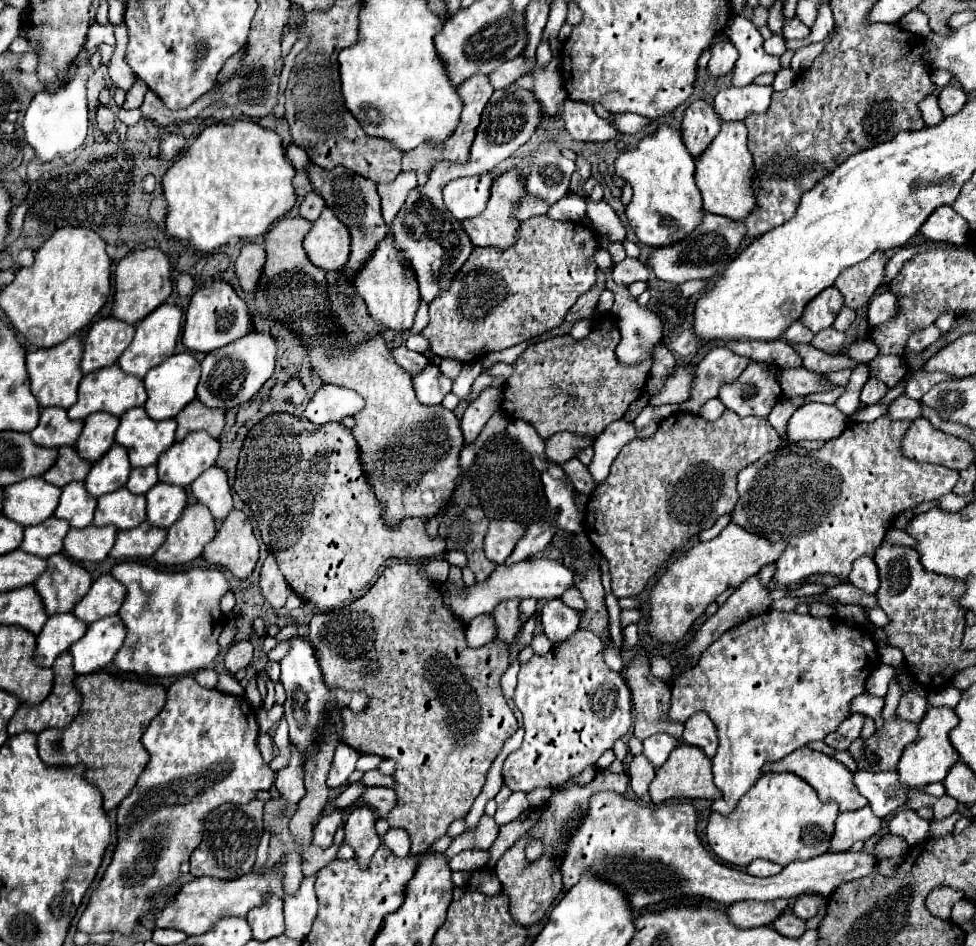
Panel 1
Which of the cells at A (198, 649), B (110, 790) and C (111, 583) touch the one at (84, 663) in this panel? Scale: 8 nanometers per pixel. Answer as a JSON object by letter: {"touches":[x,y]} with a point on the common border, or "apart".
{"A":{"touches":[125,636]},"B":{"touches":[91,672]},"C":{"touches":[103,617]}}

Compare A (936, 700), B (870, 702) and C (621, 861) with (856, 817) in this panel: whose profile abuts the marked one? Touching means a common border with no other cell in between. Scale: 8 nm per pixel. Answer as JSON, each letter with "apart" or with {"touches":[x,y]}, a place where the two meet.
{"A":"apart","B":"apart","C":{"touches":[839,851]}}

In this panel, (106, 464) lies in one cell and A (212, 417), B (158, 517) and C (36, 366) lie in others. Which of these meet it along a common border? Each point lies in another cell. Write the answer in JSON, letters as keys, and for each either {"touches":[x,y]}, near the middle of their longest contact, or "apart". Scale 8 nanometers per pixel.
{"A":"apart","B":"apart","C":"apart"}

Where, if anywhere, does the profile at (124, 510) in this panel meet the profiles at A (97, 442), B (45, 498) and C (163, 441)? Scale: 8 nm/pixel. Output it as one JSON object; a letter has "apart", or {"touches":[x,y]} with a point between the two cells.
{"A":"apart","B":"apart","C":"apart"}

